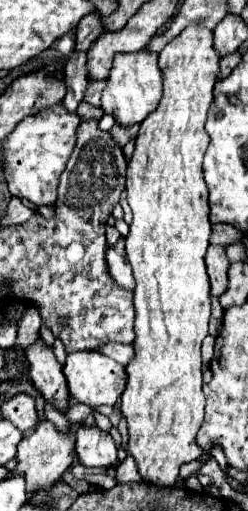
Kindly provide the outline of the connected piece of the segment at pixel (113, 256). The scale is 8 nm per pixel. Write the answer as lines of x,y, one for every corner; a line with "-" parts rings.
120,239
114,247
108,249
106,253
108,259
108,269
112,273
112,277
116,279
118,285
122,285
124,289
134,289
134,277
132,277
132,269
130,263
126,261
126,251
124,251
124,239

